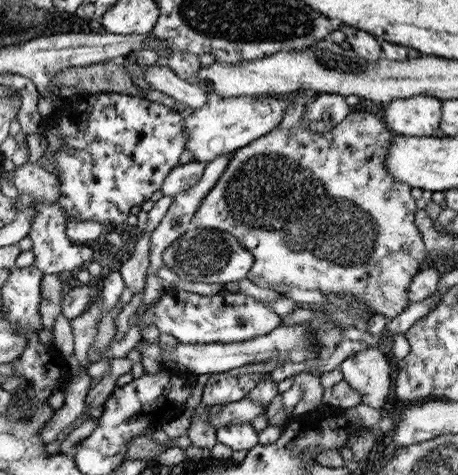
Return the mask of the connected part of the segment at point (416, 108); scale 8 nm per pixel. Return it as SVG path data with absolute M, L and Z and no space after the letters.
M419 95L388 101L383 110L387 129L393 134L429 137L438 127L441 102Z

